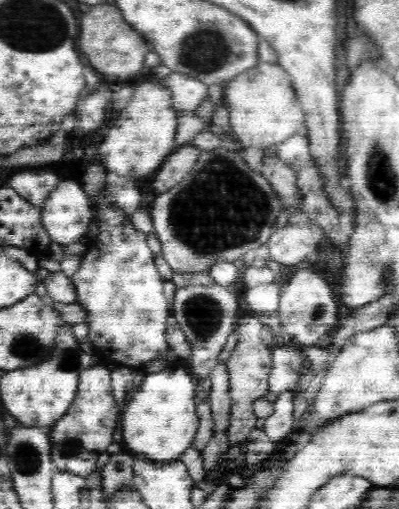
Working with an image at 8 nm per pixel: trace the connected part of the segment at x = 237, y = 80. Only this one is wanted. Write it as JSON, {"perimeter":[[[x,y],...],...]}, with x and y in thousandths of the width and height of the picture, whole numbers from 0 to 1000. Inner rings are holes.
{"perimeter":[[[662,122],[647,124],[642,130],[632,128],[612,138],[612,143],[599,143],[584,157],[561,165],[559,200],[574,222],[574,251],[584,269],[604,281],[607,295],[622,293],[622,289],[667,293],[667,289],[687,289],[687,285],[699,287],[707,277],[717,277],[759,248],[762,220],[729,159],[732,153],[722,147],[719,138],[699,124]]]}

